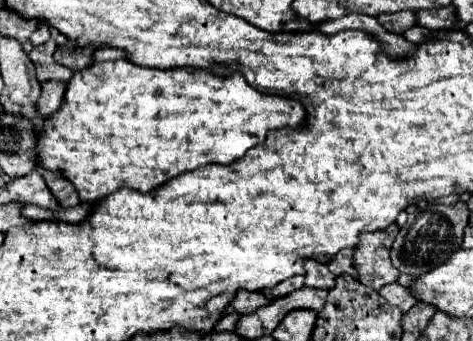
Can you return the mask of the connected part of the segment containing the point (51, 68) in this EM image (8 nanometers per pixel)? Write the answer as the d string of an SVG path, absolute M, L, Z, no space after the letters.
M48 40L46 44L34 46L34 50L30 52L30 60L38 68L38 80L40 82L48 82L48 80L68 82L70 76L74 76L74 72L70 68L58 64L58 62L54 62L52 50L56 50L56 42Z

